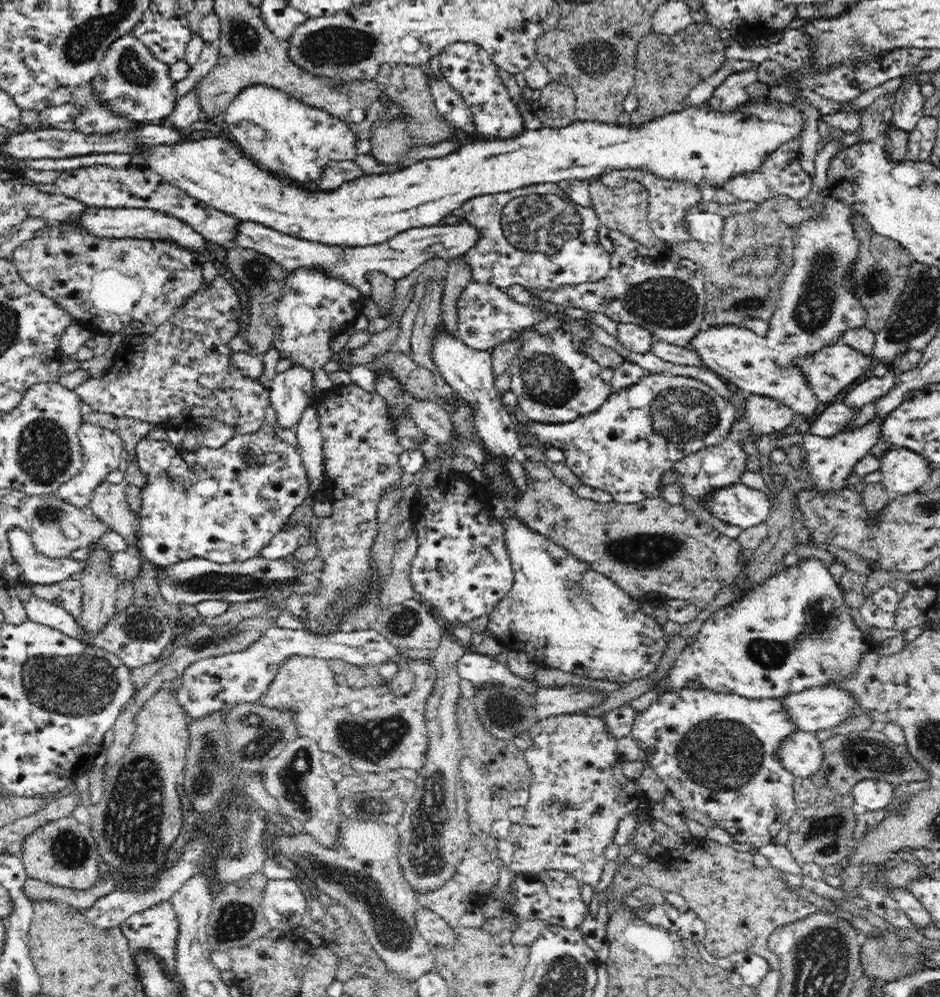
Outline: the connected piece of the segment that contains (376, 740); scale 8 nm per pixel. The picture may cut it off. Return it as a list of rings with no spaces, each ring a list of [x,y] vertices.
[[[294,656],[282,664],[276,682],[270,686],[270,692],[262,698],[261,705],[277,712],[288,712],[293,719],[297,737],[312,740],[321,751],[331,752],[344,764],[350,764],[356,773],[380,774],[402,768],[412,768],[419,772],[426,762],[429,745],[426,706],[428,698],[436,690],[437,682],[435,668],[423,662],[408,662],[399,666],[399,672],[388,684],[380,688],[352,691],[335,682],[327,660]]]

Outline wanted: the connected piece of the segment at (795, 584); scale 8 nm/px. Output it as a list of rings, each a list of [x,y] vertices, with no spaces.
[[[801,558],[793,566],[780,567],[777,570],[772,570],[770,576],[766,576],[764,580],[758,582],[750,589],[748,589],[736,600],[732,600],[724,608],[715,612],[708,620],[703,622],[699,633],[697,633],[697,640],[695,643],[688,645],[684,651],[678,656],[674,664],[674,668],[670,671],[668,680],[662,684],[667,684],[672,689],[686,688],[688,683],[702,684],[704,689],[708,688],[716,692],[724,692],[729,694],[736,694],[746,699],[782,699],[792,694],[800,694],[812,688],[822,688],[832,684],[842,684],[844,680],[856,678],[858,670],[864,662],[864,657],[870,654],[869,636],[862,631],[854,622],[853,614],[848,614],[848,604],[846,604],[845,591],[843,586],[834,580],[834,576],[830,573],[828,565],[824,564],[818,558]]]

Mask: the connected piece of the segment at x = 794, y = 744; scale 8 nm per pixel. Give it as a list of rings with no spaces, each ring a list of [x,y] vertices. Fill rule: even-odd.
[[[802,731],[783,742],[779,759],[797,778],[812,778],[824,762],[822,743],[816,736]]]

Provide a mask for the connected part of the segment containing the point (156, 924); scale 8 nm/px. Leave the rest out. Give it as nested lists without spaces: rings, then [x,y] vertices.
[[[169,901],[153,905],[152,908],[148,908],[144,912],[132,914],[120,927],[128,940],[128,954],[132,955],[133,958],[140,955],[152,957],[160,965],[166,981],[176,981],[176,946],[180,934],[179,920]]]

